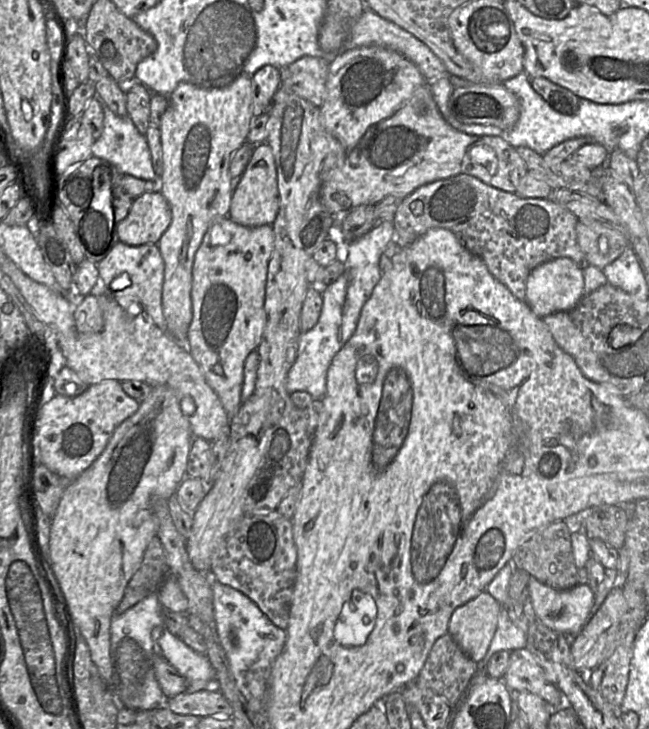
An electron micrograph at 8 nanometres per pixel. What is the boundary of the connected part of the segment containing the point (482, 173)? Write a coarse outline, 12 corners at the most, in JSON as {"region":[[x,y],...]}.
{"region":[[424,83],[369,127],[320,199],[342,217],[459,174],[514,193],[504,136],[452,127]]}

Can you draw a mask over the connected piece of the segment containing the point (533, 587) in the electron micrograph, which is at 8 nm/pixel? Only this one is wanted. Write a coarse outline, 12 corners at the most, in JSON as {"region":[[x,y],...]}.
{"region":[[530,576],[534,616],[576,636],[595,612],[588,584],[560,591]]}

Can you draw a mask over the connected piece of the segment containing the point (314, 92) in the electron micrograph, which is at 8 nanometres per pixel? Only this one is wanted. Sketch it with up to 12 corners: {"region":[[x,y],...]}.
{"region":[[303,56],[279,69],[280,86],[320,107],[329,63]]}

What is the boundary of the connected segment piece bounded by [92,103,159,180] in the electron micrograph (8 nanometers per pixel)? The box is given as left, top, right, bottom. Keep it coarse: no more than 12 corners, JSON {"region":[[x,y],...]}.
{"region":[[103,103],[94,156],[122,175],[158,180],[145,135]]}

